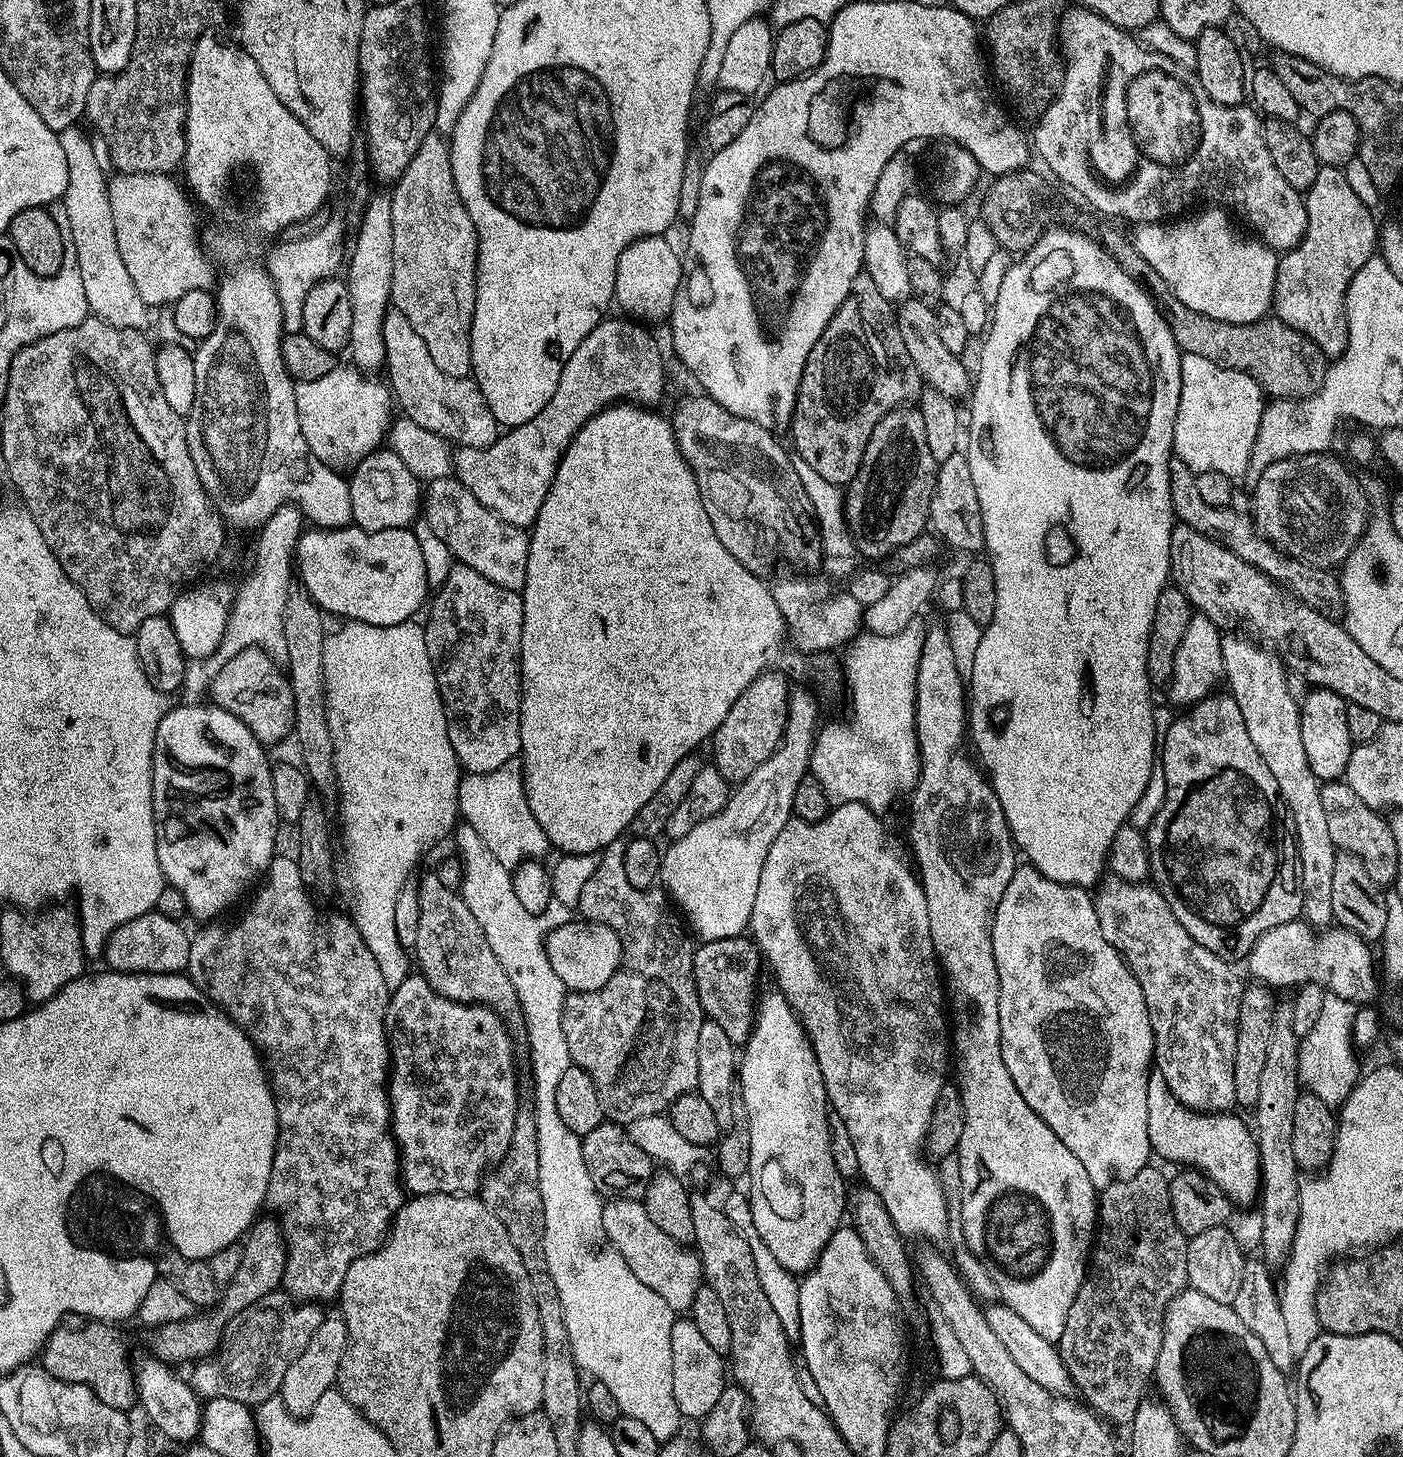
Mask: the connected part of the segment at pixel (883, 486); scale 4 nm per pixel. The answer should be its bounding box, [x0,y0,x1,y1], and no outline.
[844,406,937,562]

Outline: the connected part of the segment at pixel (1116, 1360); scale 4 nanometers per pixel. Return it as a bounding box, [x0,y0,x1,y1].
[1058,1166,1189,1426]

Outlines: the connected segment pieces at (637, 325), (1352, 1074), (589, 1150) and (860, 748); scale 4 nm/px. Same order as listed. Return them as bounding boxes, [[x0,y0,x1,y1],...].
[[452,318,664,530],[1300,995,1360,1108],[580,1122,654,1201],[808,619,926,814]]

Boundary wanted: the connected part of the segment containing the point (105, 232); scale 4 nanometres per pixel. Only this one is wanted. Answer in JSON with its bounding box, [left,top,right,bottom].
[58,126,150,330]

